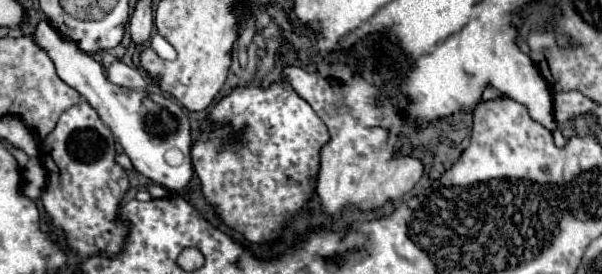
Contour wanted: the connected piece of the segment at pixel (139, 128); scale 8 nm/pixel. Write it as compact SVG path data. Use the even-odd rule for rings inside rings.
M39 21L35 29L35 41L41 49L49 53L53 59L59 77L71 85L87 103L99 113L101 121L113 131L117 141L121 143L123 151L129 155L133 167L143 177L155 181L157 185L177 193L177 195L189 195L191 193L191 179L193 179L193 165L191 165L191 129L189 119L183 113L183 109L171 101L165 95L149 95L141 91L131 91L119 85L113 85L105 79L103 67L83 51L77 51L73 43L67 39L61 39L53 27L49 27L49 21ZM151 99L157 105L157 113L153 113L147 107L147 101Z

